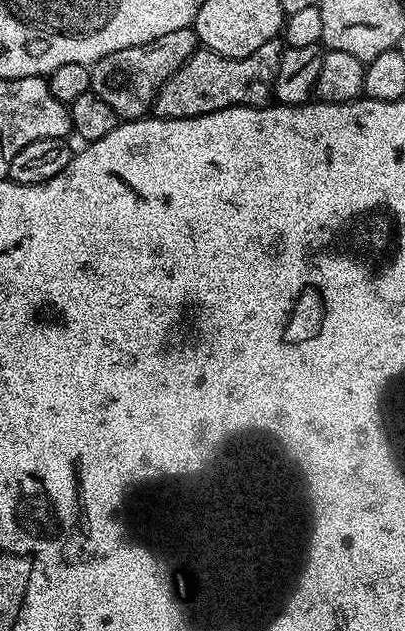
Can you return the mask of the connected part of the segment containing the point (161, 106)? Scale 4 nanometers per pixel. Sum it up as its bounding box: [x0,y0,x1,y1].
[153,38,284,120]

